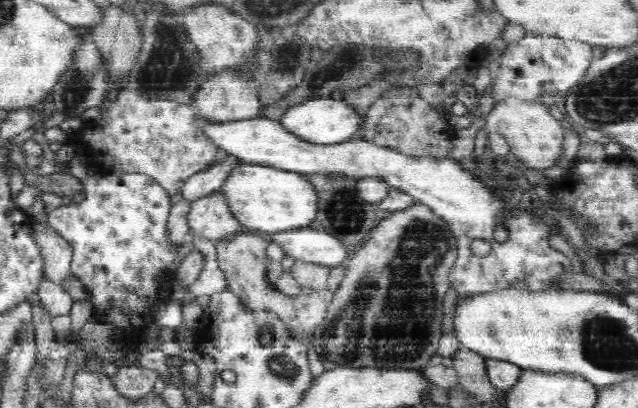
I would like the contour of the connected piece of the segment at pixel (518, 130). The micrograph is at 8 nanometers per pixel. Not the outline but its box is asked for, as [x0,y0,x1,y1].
[478,100,567,169]

